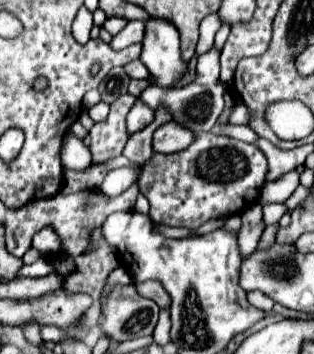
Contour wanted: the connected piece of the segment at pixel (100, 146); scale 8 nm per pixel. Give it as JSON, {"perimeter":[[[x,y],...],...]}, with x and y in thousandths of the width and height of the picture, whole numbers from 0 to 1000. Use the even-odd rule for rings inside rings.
{"perimeter":[[[401,263],[376,280],[376,291],[350,297],[350,325],[338,342],[306,347],[287,364],[283,424],[293,438],[293,463],[331,463],[347,449],[389,435],[408,395],[401,370],[401,325],[414,302],[433,291],[433,274]]]}

